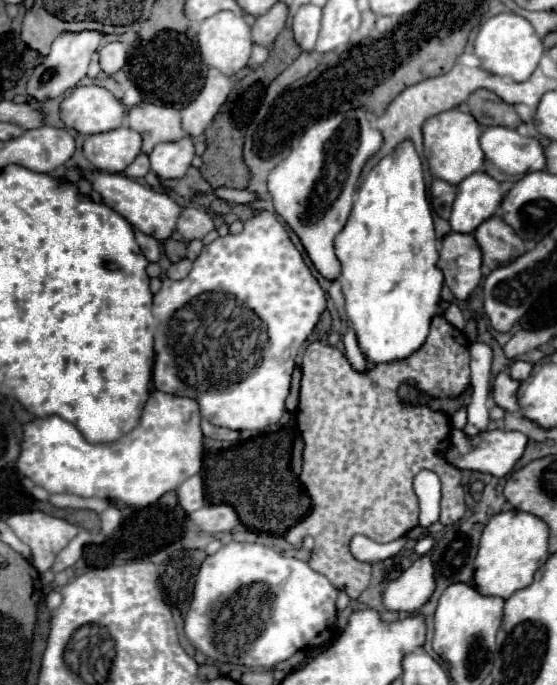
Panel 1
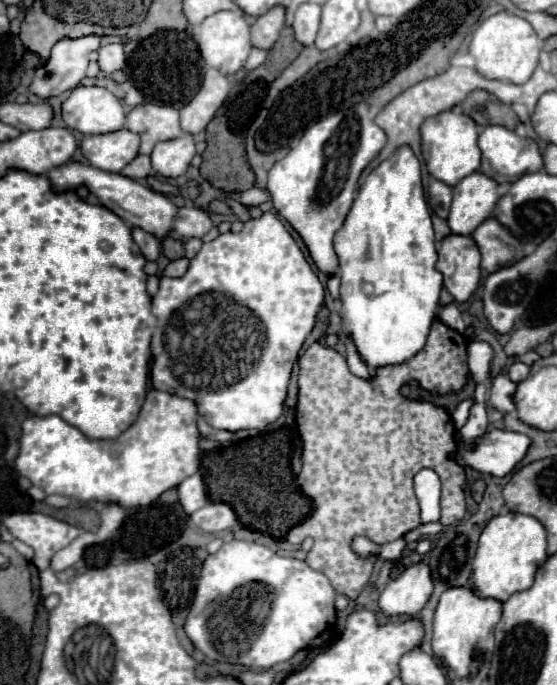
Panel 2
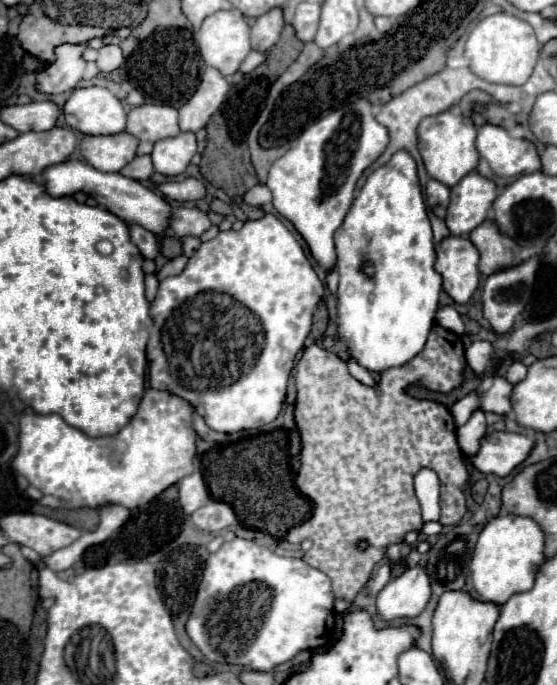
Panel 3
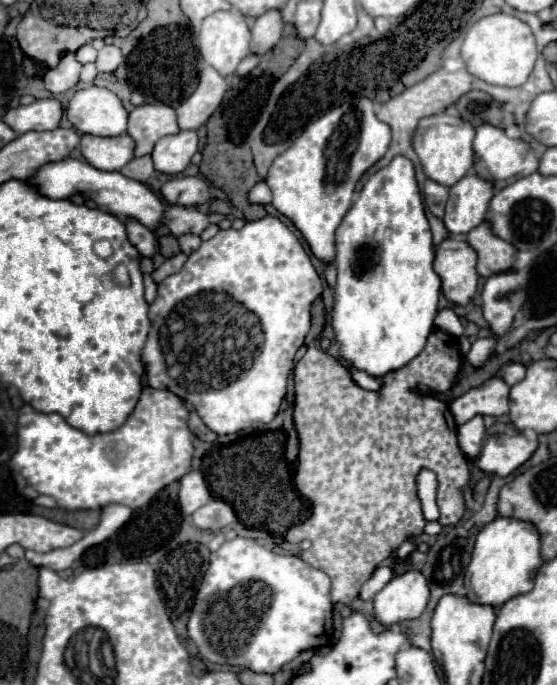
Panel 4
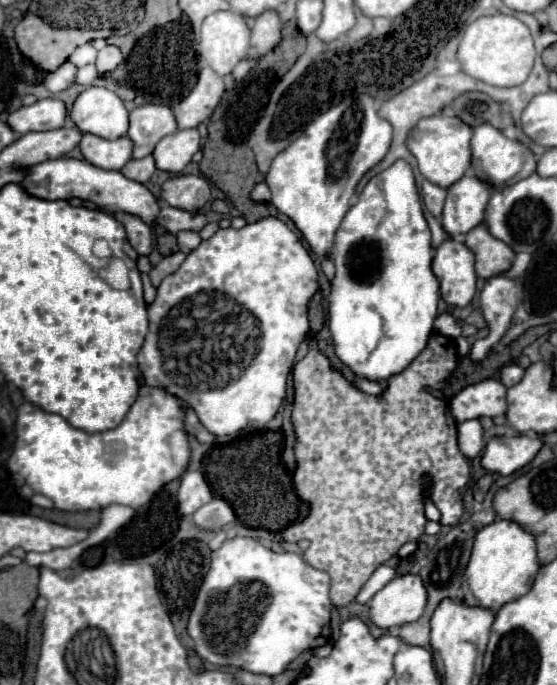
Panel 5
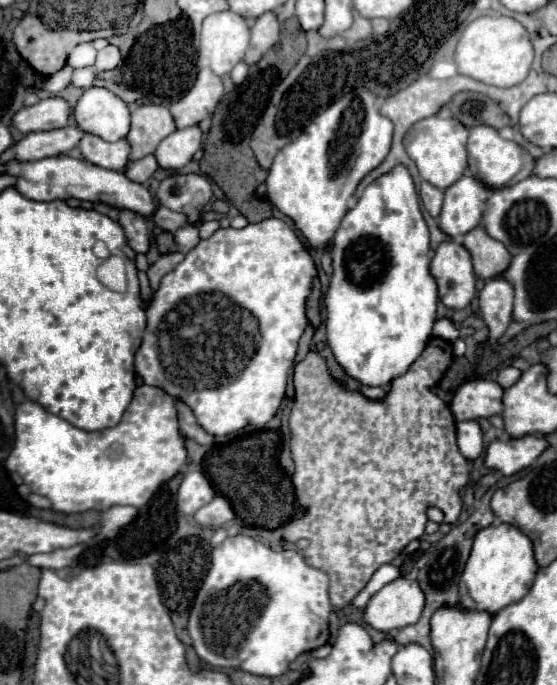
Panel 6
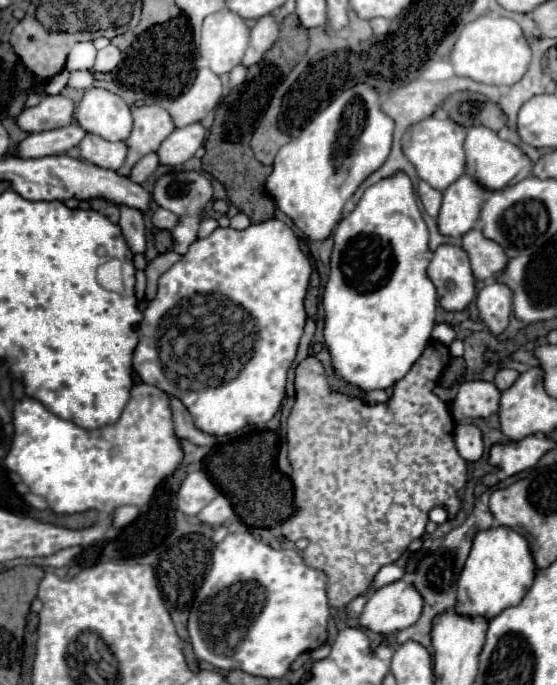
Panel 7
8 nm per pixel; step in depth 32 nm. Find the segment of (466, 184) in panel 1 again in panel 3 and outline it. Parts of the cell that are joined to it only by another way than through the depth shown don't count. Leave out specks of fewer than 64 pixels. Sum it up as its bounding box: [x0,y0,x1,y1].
[446,172,498,236]

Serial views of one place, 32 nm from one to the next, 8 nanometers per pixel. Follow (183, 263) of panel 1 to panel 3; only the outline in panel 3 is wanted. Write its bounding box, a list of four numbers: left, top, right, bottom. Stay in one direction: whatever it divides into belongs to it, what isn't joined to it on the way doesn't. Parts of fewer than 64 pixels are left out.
[156,256,188,280]

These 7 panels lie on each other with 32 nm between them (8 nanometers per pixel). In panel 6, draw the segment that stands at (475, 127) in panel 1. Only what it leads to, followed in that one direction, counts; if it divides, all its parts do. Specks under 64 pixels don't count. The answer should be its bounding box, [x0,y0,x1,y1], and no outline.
[404,116,470,190]

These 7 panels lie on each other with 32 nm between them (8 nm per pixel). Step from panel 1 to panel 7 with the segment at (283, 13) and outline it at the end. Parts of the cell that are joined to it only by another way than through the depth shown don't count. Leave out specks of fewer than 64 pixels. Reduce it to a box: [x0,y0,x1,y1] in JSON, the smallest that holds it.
[242,14,278,66]

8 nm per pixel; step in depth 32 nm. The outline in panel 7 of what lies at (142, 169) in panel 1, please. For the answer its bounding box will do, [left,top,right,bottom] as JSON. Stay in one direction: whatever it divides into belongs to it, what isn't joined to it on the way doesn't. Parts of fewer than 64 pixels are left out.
[130,154,158,184]

